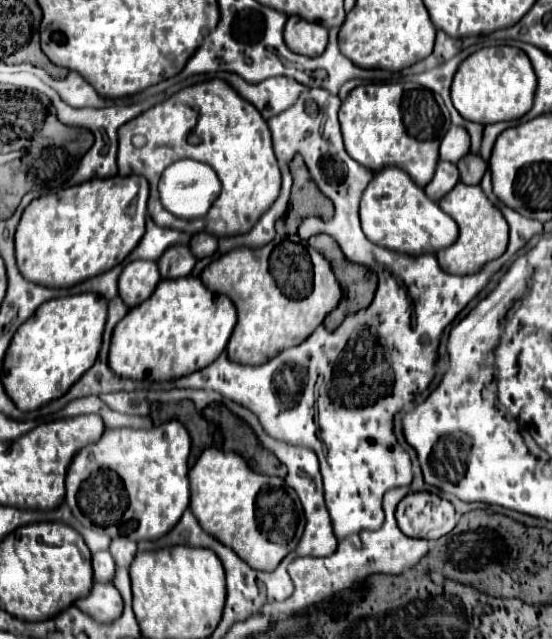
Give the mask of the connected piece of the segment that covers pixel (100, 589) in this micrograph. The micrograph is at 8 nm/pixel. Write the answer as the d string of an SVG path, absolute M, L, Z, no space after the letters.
M95 583L87 597L75 601L75 607L79 607L97 623L111 623L119 619L123 613L123 601L119 591L113 587L113 583L109 585Z

